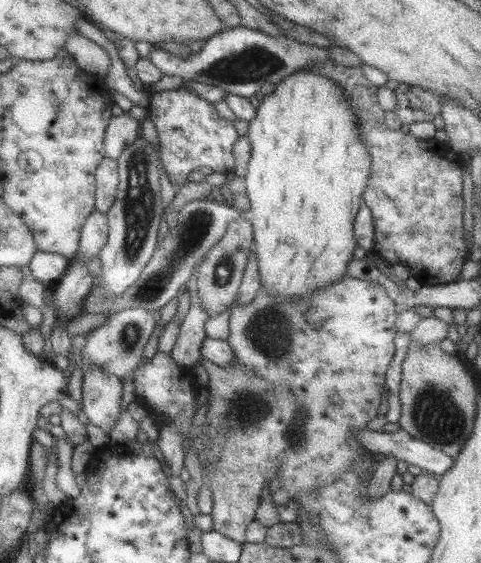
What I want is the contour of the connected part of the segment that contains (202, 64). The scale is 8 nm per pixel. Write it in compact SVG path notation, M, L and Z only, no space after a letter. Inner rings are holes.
M239 24L205 39L199 53L191 53L191 57L187 59L179 59L157 46L152 46L146 59L153 67L157 67L162 75L182 77L185 81L193 79L213 85L226 93L249 98L259 92L263 83L281 83L287 75L295 73L305 64L321 64L331 60L331 57L327 55L326 48L315 47L284 34L281 37L271 37L265 32L261 33Z

